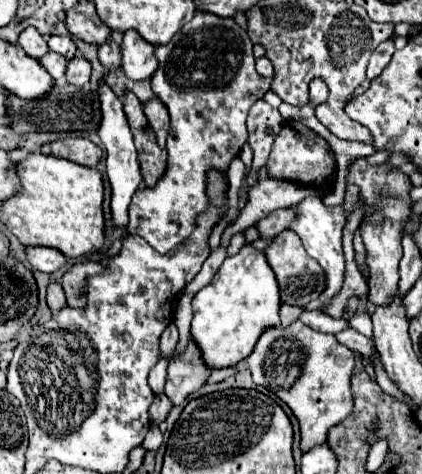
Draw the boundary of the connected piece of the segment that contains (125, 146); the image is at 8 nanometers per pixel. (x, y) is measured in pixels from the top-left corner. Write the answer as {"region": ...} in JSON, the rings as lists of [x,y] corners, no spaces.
{"region":[[[100,79],[98,81],[98,95],[100,95],[100,111],[102,111],[102,119],[100,119],[100,127],[98,127],[98,135],[106,147],[106,169],[108,169],[108,179],[112,185],[112,217],[114,223],[124,227],[128,223],[128,205],[130,199],[134,195],[134,191],[138,189],[142,175],[140,175],[140,167],[136,161],[136,147],[134,147],[134,139],[124,115],[124,105],[118,99],[118,95],[110,89],[110,85]]]}

